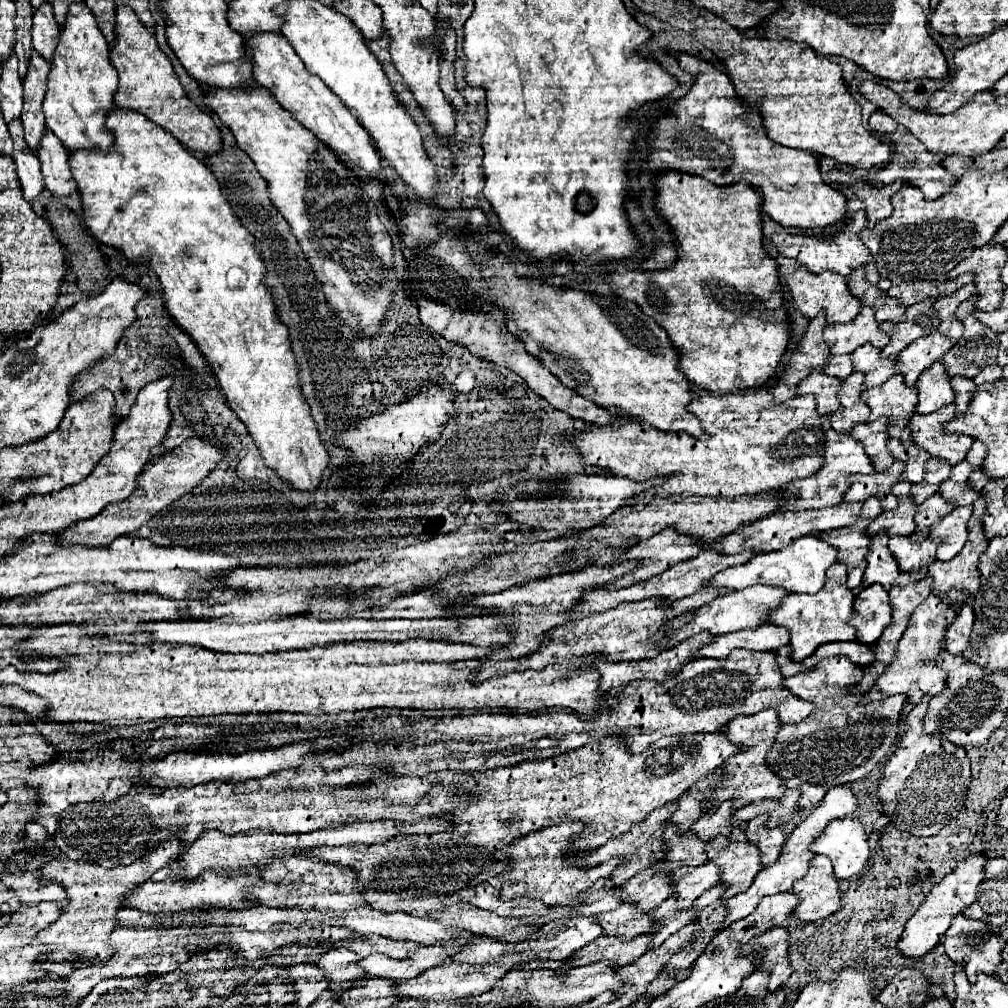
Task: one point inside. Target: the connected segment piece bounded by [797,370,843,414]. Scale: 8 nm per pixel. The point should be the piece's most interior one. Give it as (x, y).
(824, 388)

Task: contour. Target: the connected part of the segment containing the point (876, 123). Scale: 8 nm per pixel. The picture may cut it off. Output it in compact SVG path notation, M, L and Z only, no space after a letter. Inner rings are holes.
M879 110L871 114L869 126L871 126L871 130L877 132L877 134L887 132L887 136L891 136L891 134L897 130L897 124L895 124L891 118L887 118L887 114L883 114L883 112L879 112Z

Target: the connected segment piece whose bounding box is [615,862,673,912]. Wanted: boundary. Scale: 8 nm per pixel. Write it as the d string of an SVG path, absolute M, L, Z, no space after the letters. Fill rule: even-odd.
M657 862L637 876L629 878L623 886L615 888L615 896L621 902L637 904L639 910L649 912L673 894L673 884L669 884L669 874L659 874L663 862Z

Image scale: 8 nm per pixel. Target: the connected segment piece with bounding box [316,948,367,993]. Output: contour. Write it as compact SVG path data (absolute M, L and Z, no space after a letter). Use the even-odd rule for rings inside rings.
M339 948L333 950L329 954L321 956L317 962L317 968L329 974L333 981L329 983L328 990L333 993L339 993L341 990L340 984L336 982L353 982L367 978L367 974L360 968L355 968L355 964L361 958L347 950L347 948Z

